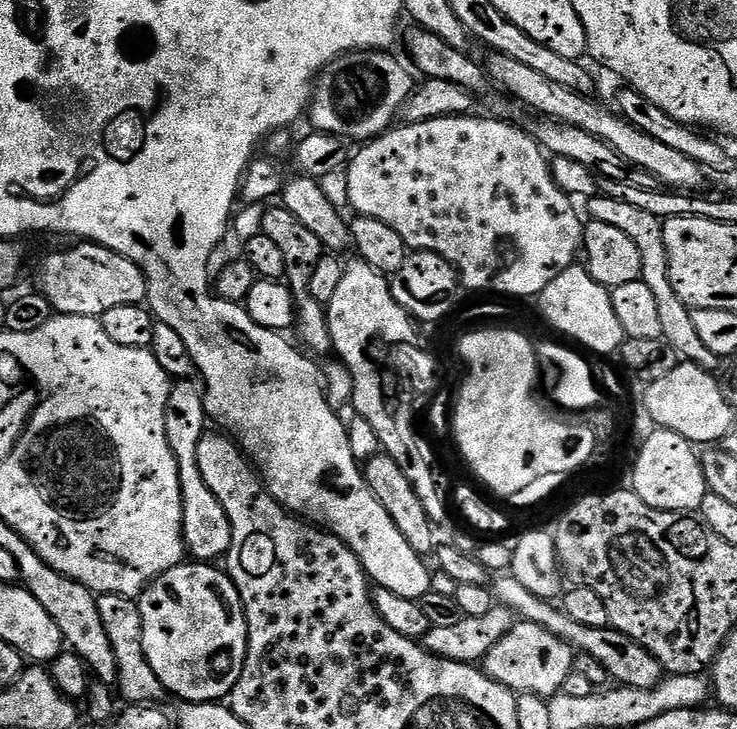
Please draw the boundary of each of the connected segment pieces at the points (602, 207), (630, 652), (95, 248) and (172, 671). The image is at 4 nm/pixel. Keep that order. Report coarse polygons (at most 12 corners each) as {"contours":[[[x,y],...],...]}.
{"contours":[[[621,200],[587,201],[642,254],[640,279],[658,302],[663,339],[687,363],[721,367],[670,286],[664,220]],[[511,574],[495,603],[606,666],[617,685],[646,690],[666,673],[617,628],[581,626]],[[76,242],[40,264],[53,313],[94,316],[143,305],[130,258]],[[185,562],[138,597],[142,646],[184,702],[231,697],[240,592]]]}

